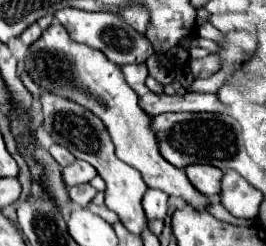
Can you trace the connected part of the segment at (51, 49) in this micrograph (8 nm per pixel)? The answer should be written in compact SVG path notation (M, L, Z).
M54 21L42 33L42 37L34 45L30 45L24 65L28 75L42 89L48 89L62 97L70 97L72 101L80 103L82 107L90 109L96 117L100 117L112 137L112 143L116 145L116 155L124 163L136 167L142 173L142 179L148 187L160 189L172 197L180 197L196 209L206 209L208 197L204 197L196 187L192 187L184 171L176 169L160 155L156 135L150 129L150 117L140 109L138 97L126 83L122 69L116 63L108 61L104 53L72 41L68 31L58 21Z

